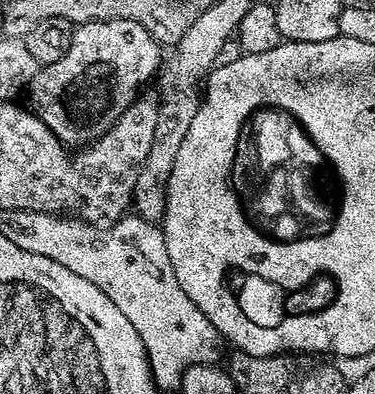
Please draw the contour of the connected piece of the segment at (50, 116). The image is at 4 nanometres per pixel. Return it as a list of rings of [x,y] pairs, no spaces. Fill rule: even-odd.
[[[109,19],[77,25],[69,51],[57,63],[42,66],[32,79],[29,108],[64,145],[86,147],[110,131],[121,114],[134,105],[142,85],[158,74],[159,52],[159,42],[136,21]]]

